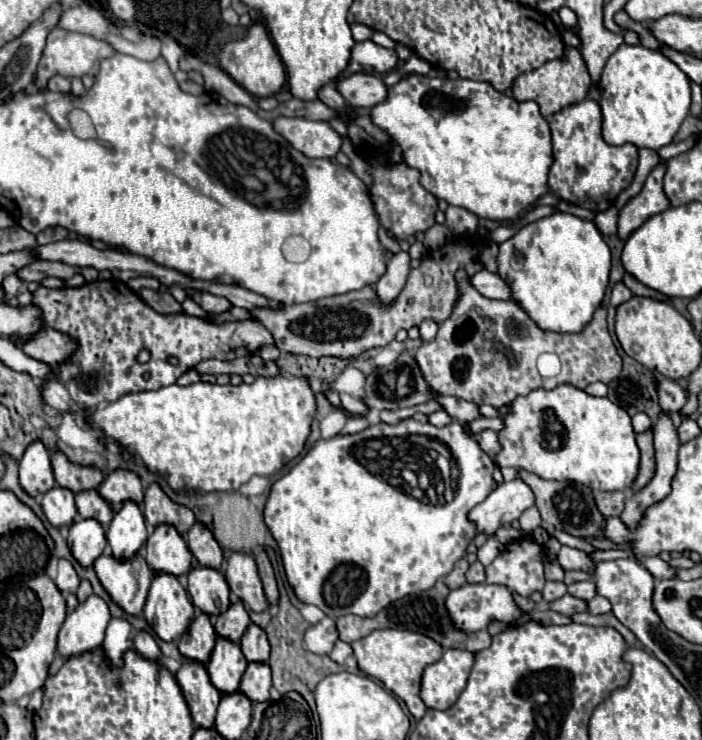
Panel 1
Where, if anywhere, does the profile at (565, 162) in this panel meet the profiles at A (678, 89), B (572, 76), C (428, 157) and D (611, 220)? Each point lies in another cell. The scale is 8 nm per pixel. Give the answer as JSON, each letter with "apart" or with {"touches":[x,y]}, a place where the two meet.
{"A":{"touches":[601,130]},"B":{"touches":[567,106]},"C":{"touches":[552,154]},"D":{"touches":[604,209]}}

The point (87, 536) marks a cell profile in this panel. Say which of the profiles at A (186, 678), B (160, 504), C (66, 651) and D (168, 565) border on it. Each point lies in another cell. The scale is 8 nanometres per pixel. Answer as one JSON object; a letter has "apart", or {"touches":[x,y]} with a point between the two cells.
{"A":"apart","B":"apart","C":"apart","D":"apart"}

